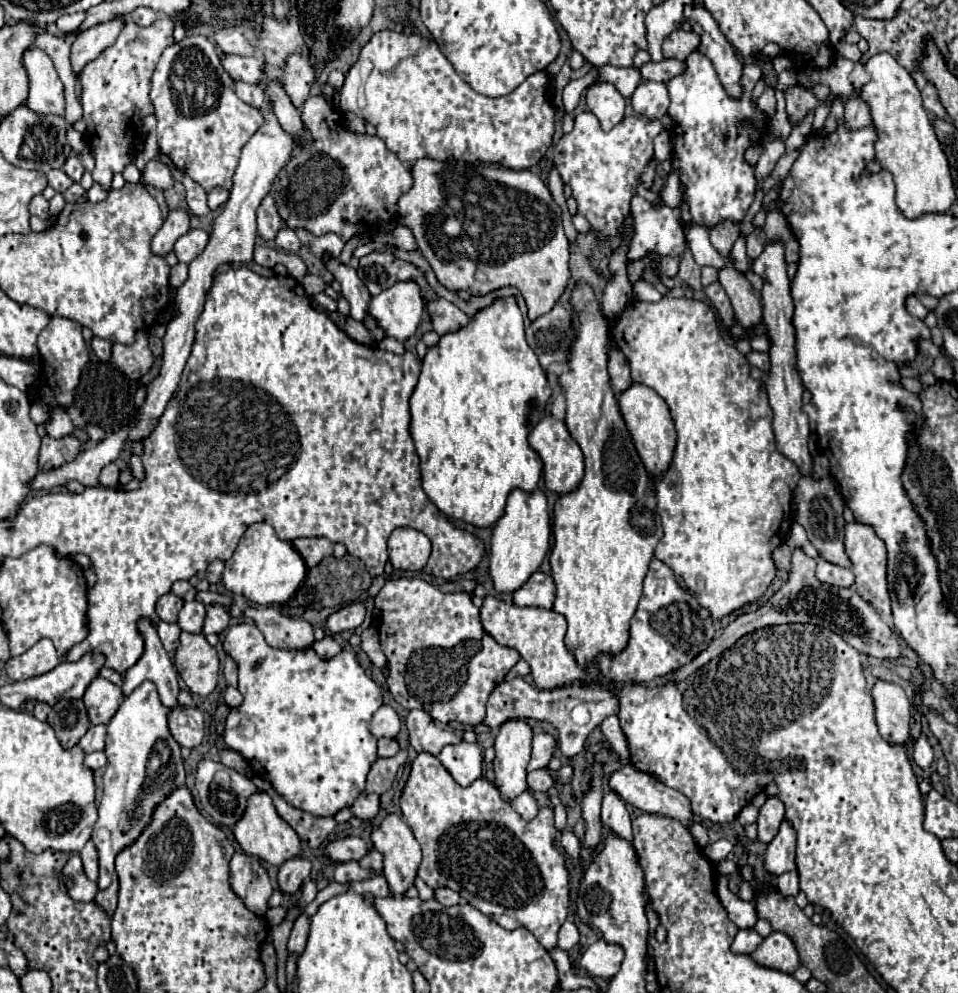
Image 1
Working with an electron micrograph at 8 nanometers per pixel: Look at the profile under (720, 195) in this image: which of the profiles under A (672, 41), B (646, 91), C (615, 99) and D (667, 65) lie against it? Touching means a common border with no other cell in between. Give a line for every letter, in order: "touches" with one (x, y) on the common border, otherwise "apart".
A: touches (689, 54)
B: touches (669, 96)
C: apart
D: touches (678, 74)

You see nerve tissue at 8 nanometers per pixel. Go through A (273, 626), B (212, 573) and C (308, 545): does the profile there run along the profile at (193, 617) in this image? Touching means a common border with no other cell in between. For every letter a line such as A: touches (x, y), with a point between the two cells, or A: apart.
A: apart
B: apart
C: apart

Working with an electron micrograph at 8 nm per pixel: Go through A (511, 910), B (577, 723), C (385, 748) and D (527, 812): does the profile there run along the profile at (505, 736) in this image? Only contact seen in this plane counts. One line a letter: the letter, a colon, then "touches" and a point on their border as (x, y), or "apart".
A: touches (500, 792)
B: touches (513, 719)
C: apart
D: touches (518, 794)

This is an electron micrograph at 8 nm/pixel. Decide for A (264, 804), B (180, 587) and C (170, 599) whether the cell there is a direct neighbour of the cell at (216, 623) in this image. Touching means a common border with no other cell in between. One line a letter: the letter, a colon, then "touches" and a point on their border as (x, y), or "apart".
A: apart
B: apart
C: apart

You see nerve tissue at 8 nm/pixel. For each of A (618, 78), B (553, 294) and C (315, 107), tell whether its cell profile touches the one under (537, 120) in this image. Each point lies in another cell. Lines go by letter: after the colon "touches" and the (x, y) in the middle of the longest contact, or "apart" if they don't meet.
A: apart
B: touches (472, 163)
C: touches (391, 150)

